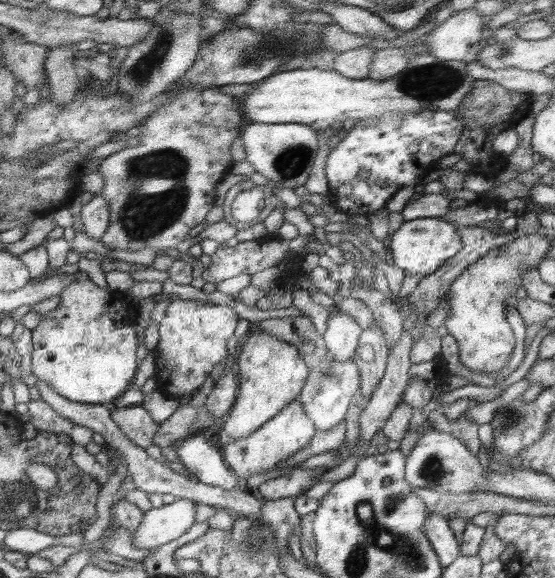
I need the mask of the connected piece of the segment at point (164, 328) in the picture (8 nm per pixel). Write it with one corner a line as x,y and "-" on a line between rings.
176,299
166,308
165,317
159,323
159,340
153,350
157,388
174,397
184,397
198,390
206,376
220,360
229,354
230,338
236,330
235,307
214,305
194,299

